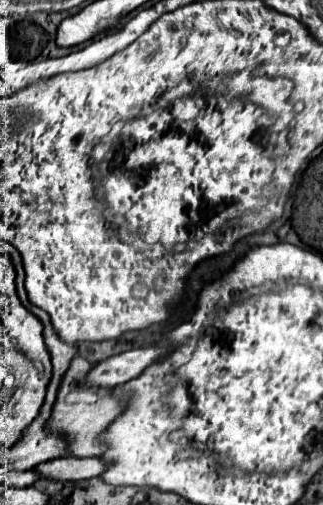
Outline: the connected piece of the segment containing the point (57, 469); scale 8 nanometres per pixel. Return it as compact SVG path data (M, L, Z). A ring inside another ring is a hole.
M55 458L51 462L43 462L43 466L35 466L35 472L39 476L49 480L85 480L95 478L105 470L103 462L99 458Z

